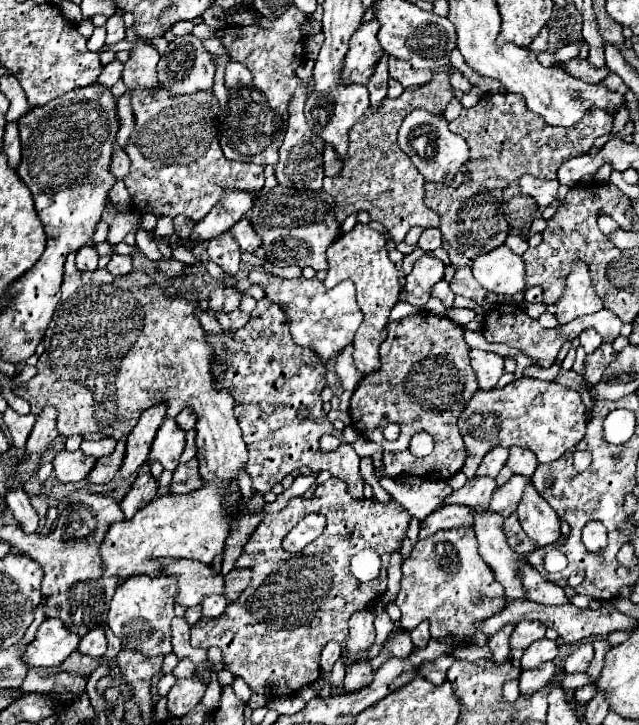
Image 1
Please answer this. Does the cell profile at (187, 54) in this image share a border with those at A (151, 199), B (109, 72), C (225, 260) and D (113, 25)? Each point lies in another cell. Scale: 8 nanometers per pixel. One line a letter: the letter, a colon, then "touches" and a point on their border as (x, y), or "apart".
A: touches (182, 93)
B: apart
C: apart
D: apart

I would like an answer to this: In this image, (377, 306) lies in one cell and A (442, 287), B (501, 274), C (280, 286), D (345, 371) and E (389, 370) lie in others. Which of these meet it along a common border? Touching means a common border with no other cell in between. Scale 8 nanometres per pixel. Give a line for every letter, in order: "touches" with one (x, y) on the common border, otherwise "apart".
A: apart
B: apart
C: touches (356, 301)
D: touches (354, 361)
E: touches (379, 350)

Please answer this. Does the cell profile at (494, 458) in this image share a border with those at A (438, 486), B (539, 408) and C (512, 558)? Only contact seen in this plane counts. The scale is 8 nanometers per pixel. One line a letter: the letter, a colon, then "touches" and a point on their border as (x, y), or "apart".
A: apart
B: touches (487, 452)
C: apart

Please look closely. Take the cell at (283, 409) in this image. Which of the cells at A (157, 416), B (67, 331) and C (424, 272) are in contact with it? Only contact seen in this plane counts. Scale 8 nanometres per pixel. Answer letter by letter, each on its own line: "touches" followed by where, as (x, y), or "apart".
A: apart
B: touches (231, 397)
C: apart

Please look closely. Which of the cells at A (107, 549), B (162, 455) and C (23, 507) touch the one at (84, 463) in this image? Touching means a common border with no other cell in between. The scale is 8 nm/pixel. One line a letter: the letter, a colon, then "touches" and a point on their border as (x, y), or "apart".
A: apart
B: apart
C: apart

